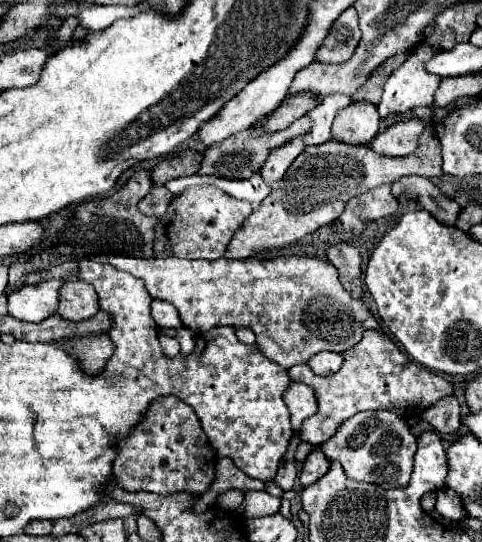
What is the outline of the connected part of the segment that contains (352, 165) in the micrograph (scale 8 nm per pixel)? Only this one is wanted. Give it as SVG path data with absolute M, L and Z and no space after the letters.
M431 127L423 131L419 149L411 157L379 157L369 147L351 147L333 139L323 145L305 147L305 151L287 169L285 177L273 187L269 197L265 197L237 229L225 257L245 259L259 251L281 249L335 221L351 197L357 197L383 183L393 183L403 175L439 177L441 173L441 145Z

